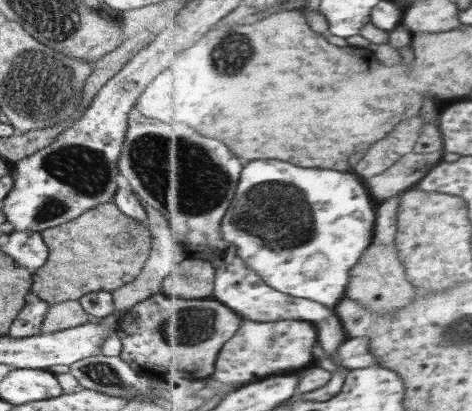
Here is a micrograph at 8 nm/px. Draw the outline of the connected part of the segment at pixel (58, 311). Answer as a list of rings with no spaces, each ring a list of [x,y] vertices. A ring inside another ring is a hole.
[[[65,301],[48,305],[40,326],[40,333],[52,333],[56,329],[73,328],[89,321],[89,314],[77,301]]]

